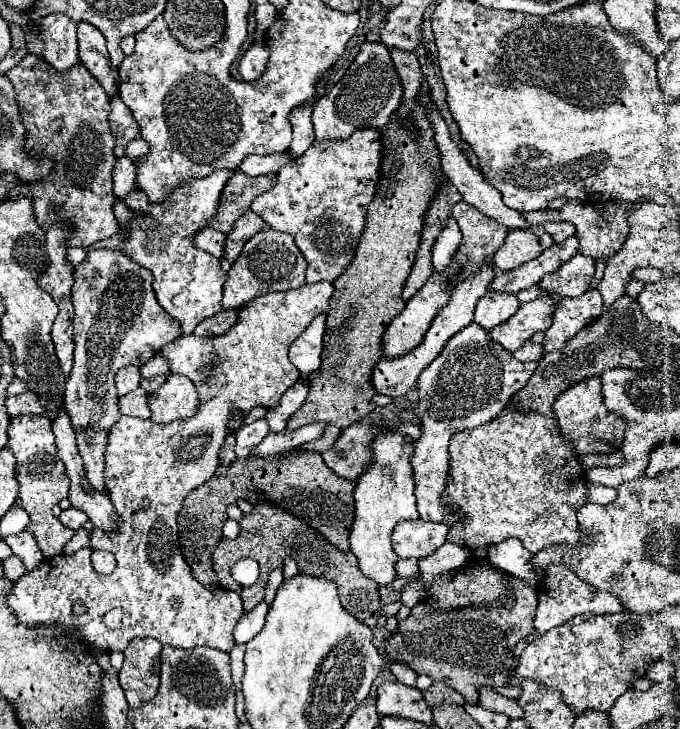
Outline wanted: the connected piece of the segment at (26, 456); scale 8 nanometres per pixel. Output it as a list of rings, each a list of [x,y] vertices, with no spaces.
[[[22,415],[14,417],[10,421],[10,441],[8,449],[16,457],[16,477],[18,477],[18,505],[24,507],[24,511],[30,515],[28,531],[34,535],[40,551],[46,559],[56,557],[62,553],[64,545],[74,537],[74,531],[64,527],[54,515],[52,507],[60,503],[64,497],[68,497],[68,485],[70,479],[66,477],[64,461],[56,453],[54,445],[54,433],[48,417],[44,415]]]

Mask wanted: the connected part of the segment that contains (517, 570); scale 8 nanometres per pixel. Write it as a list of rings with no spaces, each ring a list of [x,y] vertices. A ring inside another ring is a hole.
[[[510,537],[508,541],[498,543],[496,547],[490,549],[490,563],[502,569],[504,573],[510,573],[522,581],[526,581],[530,587],[538,587],[538,573],[534,573],[532,559],[534,553],[524,549],[522,541]]]

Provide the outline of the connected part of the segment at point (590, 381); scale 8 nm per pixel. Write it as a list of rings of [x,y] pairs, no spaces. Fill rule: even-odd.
[[[588,377],[574,383],[568,391],[560,393],[554,401],[554,411],[558,417],[558,429],[562,437],[572,443],[576,455],[586,453],[616,453],[624,441],[626,423],[616,413],[610,413],[602,403],[602,387],[600,377]]]

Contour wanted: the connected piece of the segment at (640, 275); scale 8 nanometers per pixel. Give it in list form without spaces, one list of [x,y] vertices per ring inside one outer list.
[[[653,267],[638,268],[632,273],[633,279],[643,280],[645,282],[654,282],[663,279],[663,272]]]

